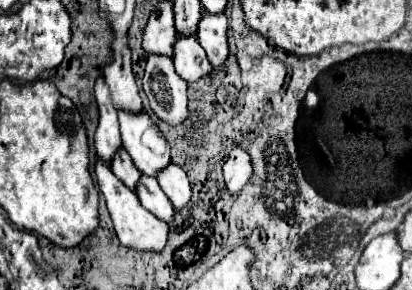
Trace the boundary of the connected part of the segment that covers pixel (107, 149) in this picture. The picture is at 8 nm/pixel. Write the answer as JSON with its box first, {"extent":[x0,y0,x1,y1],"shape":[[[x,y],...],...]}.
{"extent":[94,78,120,166],"shape":[[[98,78],[96,82],[96,102],[100,110],[100,122],[94,134],[94,146],[98,152],[98,158],[110,166],[114,160],[114,150],[118,150],[120,144],[120,132],[118,132],[118,112],[114,110],[110,96],[108,96],[108,86],[104,84],[104,78]]]}

